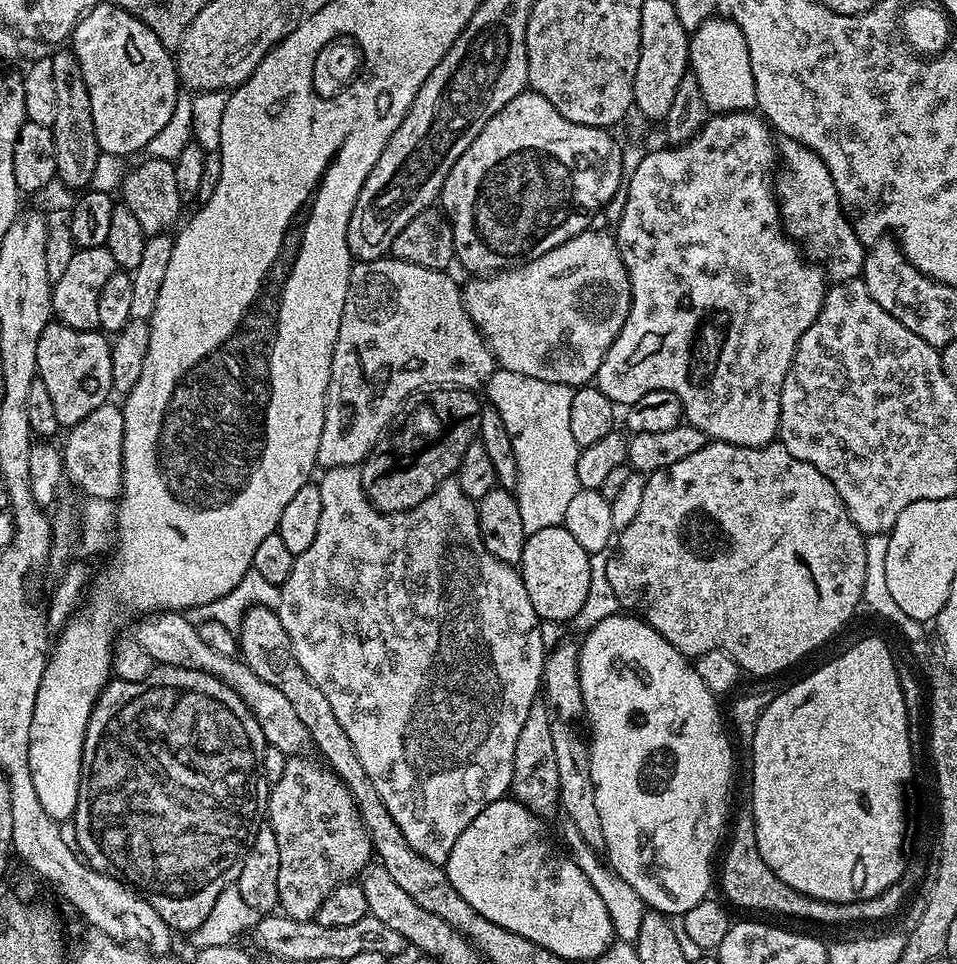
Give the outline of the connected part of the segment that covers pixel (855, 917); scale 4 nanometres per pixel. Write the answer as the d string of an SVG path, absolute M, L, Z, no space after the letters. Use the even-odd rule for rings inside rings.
M751 811L735 813L734 823L730 828L732 841L728 844L728 853L724 856L724 865L718 868L718 888L724 891L723 899L729 905L737 904L740 908L753 908L756 912L777 912L780 916L797 916L800 920L813 920L816 924L868 924L871 920L888 920L904 904L908 896L908 888L904 882L891 884L882 894L874 898L866 898L849 904L835 904L818 898L810 898L794 886L786 886L766 866L762 858L762 850L758 850L758 838L756 837L756 823Z

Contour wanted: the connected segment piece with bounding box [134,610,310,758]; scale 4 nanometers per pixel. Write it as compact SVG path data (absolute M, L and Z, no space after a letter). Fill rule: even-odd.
M160 610L149 615L136 628L135 643L150 654L150 658L160 666L178 666L186 670L202 670L216 676L224 684L230 686L242 702L258 718L258 726L262 726L264 744L282 750L285 756L291 758L301 755L305 751L304 747L309 747L308 731L306 726L302 726L302 721L298 719L298 714L292 707L290 701L282 695L275 686L270 686L270 682L262 682L250 666L239 656L227 656L218 654L218 650L213 650L206 642L202 642L202 634L199 627L191 625L180 610Z

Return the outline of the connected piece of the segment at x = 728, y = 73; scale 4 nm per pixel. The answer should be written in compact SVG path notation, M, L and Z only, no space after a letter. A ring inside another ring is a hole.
M713 18L702 22L702 26L691 33L688 63L709 113L746 112L757 107L754 70L750 70L750 50L746 50L746 38L742 38L742 30L738 30L734 21Z

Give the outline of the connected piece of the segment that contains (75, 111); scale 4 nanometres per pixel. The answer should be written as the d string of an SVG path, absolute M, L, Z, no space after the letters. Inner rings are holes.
M57 47L50 57L53 60L55 85L56 109L51 130L54 138L56 174L67 188L84 190L95 181L96 167L101 154L98 138L94 134L94 118L90 114L90 90L86 90L82 66L78 66L78 58L71 47Z

